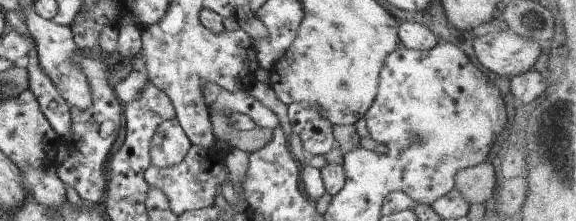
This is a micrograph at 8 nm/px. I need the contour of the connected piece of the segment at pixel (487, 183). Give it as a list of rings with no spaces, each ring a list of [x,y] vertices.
[[[490,159],[472,168],[459,170],[454,188],[468,204],[484,204],[494,197],[497,178]]]

